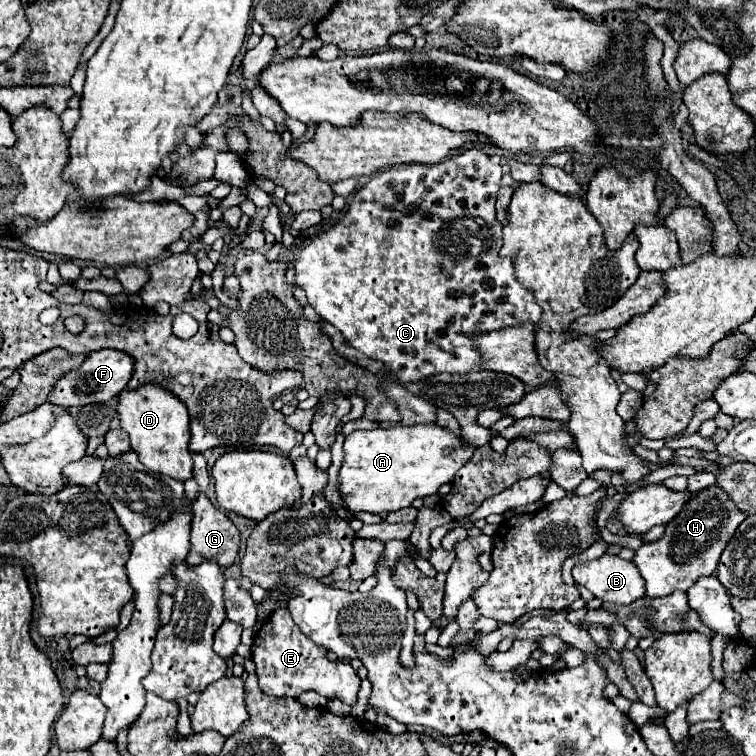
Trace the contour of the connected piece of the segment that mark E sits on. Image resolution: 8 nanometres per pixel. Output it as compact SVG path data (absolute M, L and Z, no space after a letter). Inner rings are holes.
M284 608L274 610L274 614L258 630L252 646L252 660L256 664L256 674L264 694L298 698L306 690L316 690L328 700L338 698L348 706L358 702L360 676L352 664L330 662L326 658L326 650L308 640L306 634L300 634L300 628L292 622L292 616Z

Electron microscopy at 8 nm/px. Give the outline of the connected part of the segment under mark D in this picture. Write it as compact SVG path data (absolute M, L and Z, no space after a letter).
M140 386L140 390L122 390L118 396L118 414L122 430L128 432L132 450L138 454L140 462L158 474L166 474L174 480L186 482L192 478L194 464L188 450L190 426L186 406L162 386Z

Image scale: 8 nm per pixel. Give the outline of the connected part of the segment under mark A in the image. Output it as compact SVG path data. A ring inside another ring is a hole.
M396 424L392 428L356 430L350 436L346 436L344 442L344 462L338 476L342 500L350 510L370 514L388 514L400 508L408 508L416 498L436 494L440 486L450 484L456 472L470 460L472 450L474 446L462 442L460 436L452 434L448 428L442 428L438 424L416 424L416 426Z

